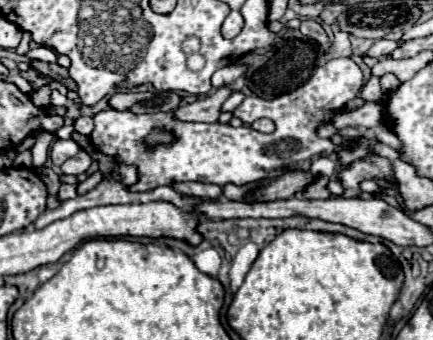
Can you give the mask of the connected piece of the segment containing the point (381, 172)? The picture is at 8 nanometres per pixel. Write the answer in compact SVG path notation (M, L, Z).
M368 153L362 159L352 161L350 165L342 167L338 173L338 181L344 187L342 197L344 199L352 199L352 197L360 197L360 183L368 181L368 179L386 179L392 181L394 179L394 165L390 159L380 157L376 153Z

